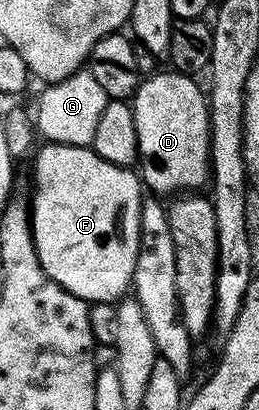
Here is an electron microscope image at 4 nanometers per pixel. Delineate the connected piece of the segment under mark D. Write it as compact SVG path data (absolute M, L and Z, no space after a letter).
M156 71L144 76L130 102L139 144L137 169L142 184L155 195L175 195L180 191L198 190L198 185L208 180L211 163L208 98L204 90L203 93L199 90L195 82L198 80L194 76L166 72Z

